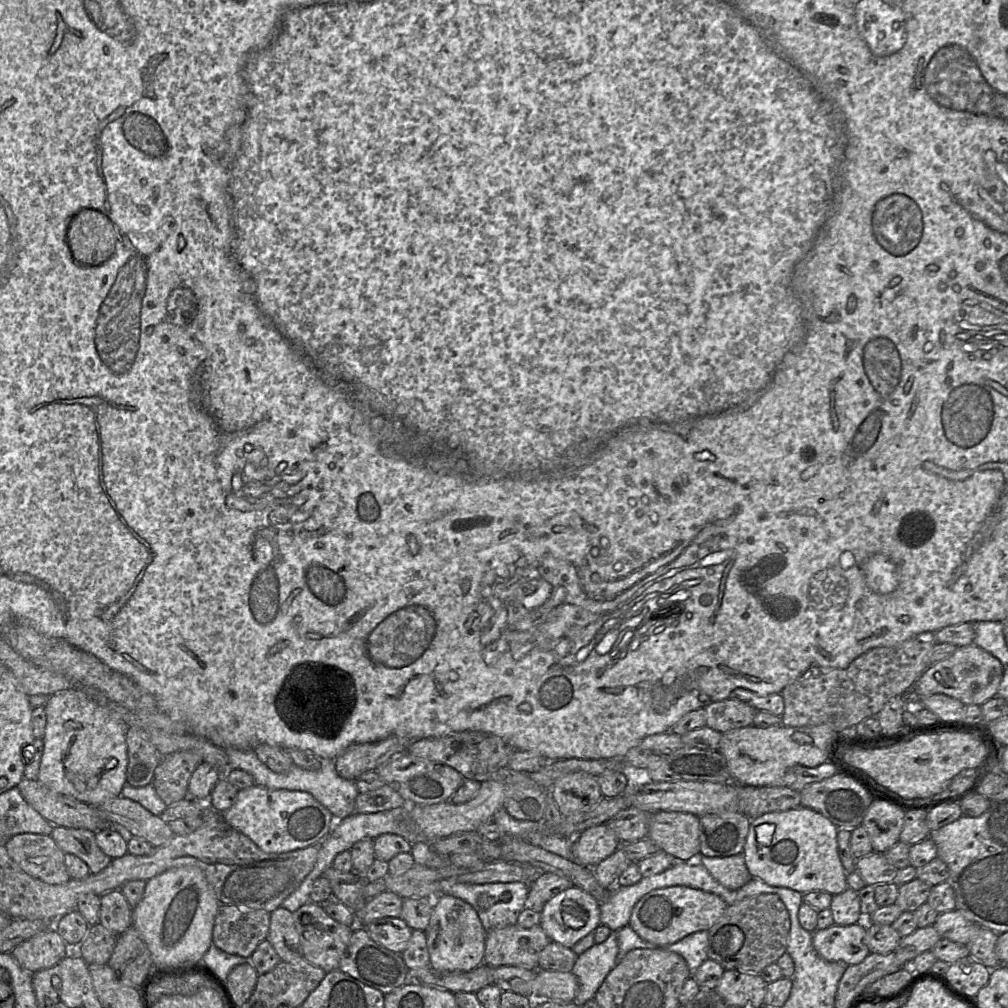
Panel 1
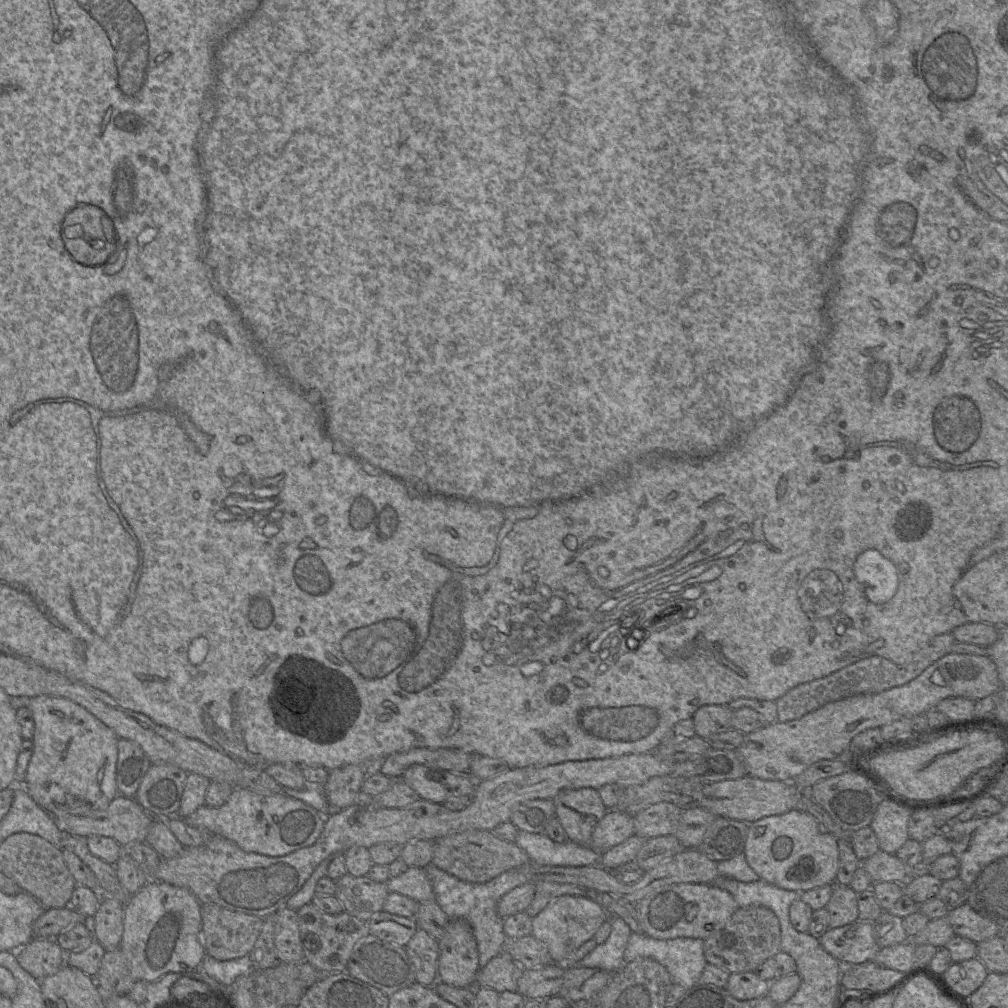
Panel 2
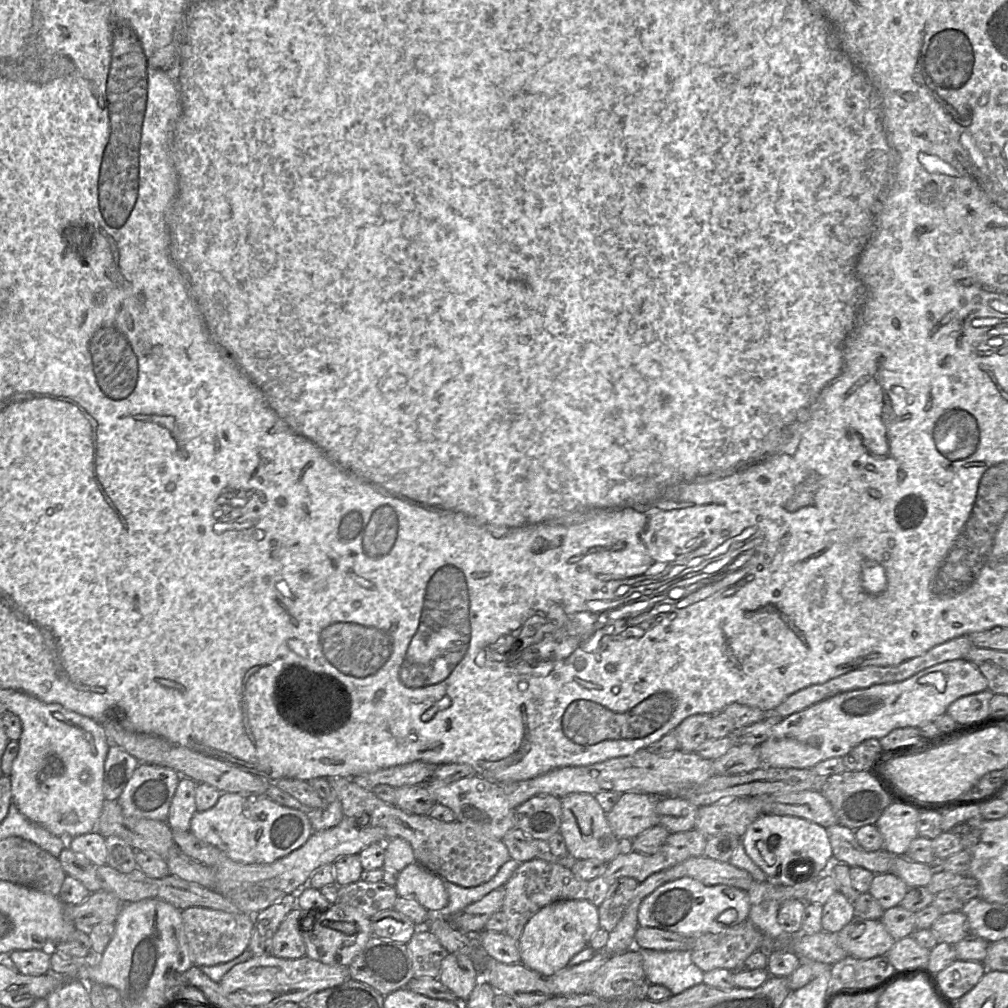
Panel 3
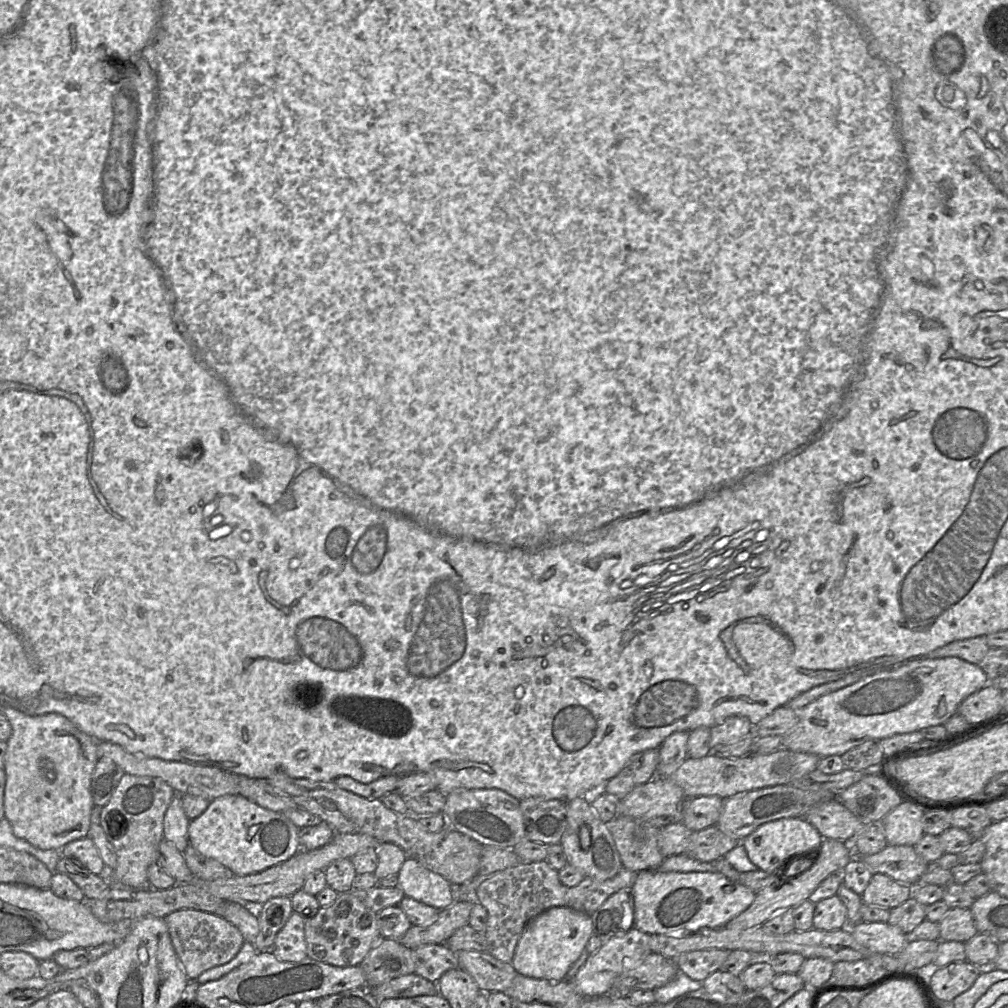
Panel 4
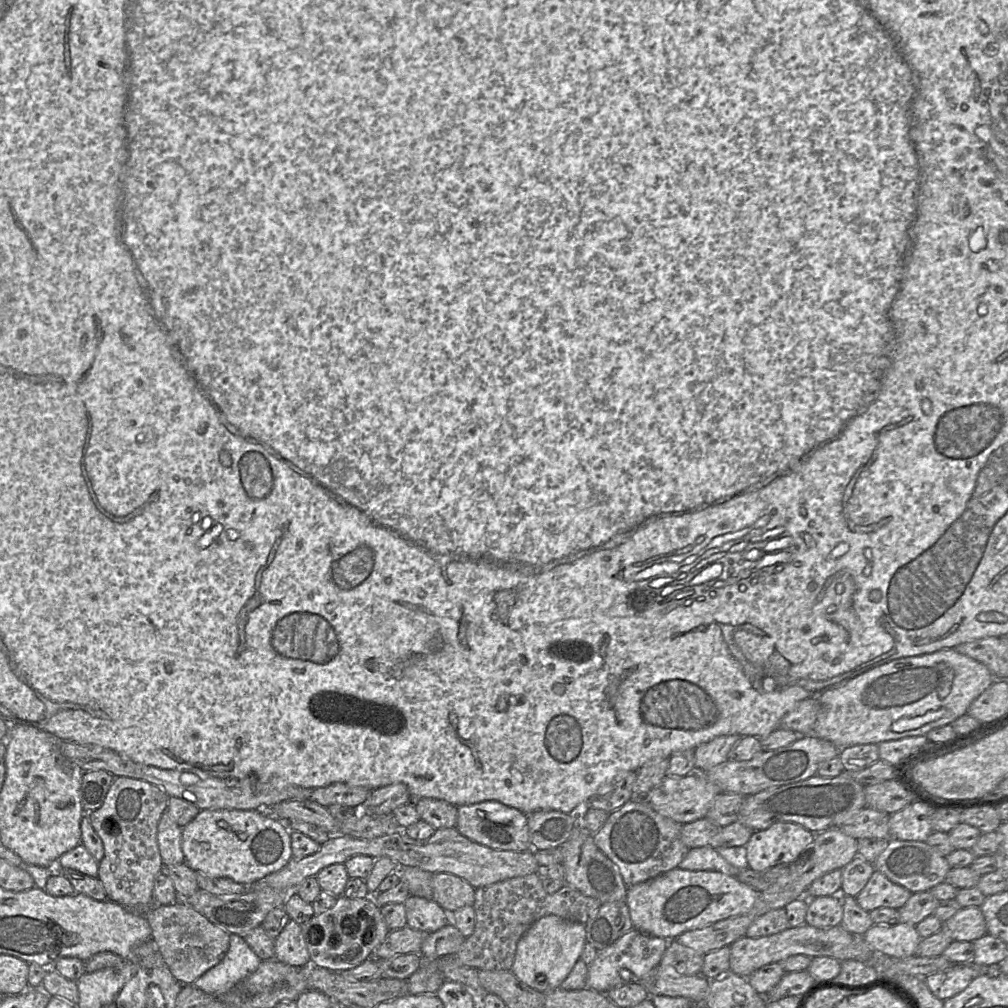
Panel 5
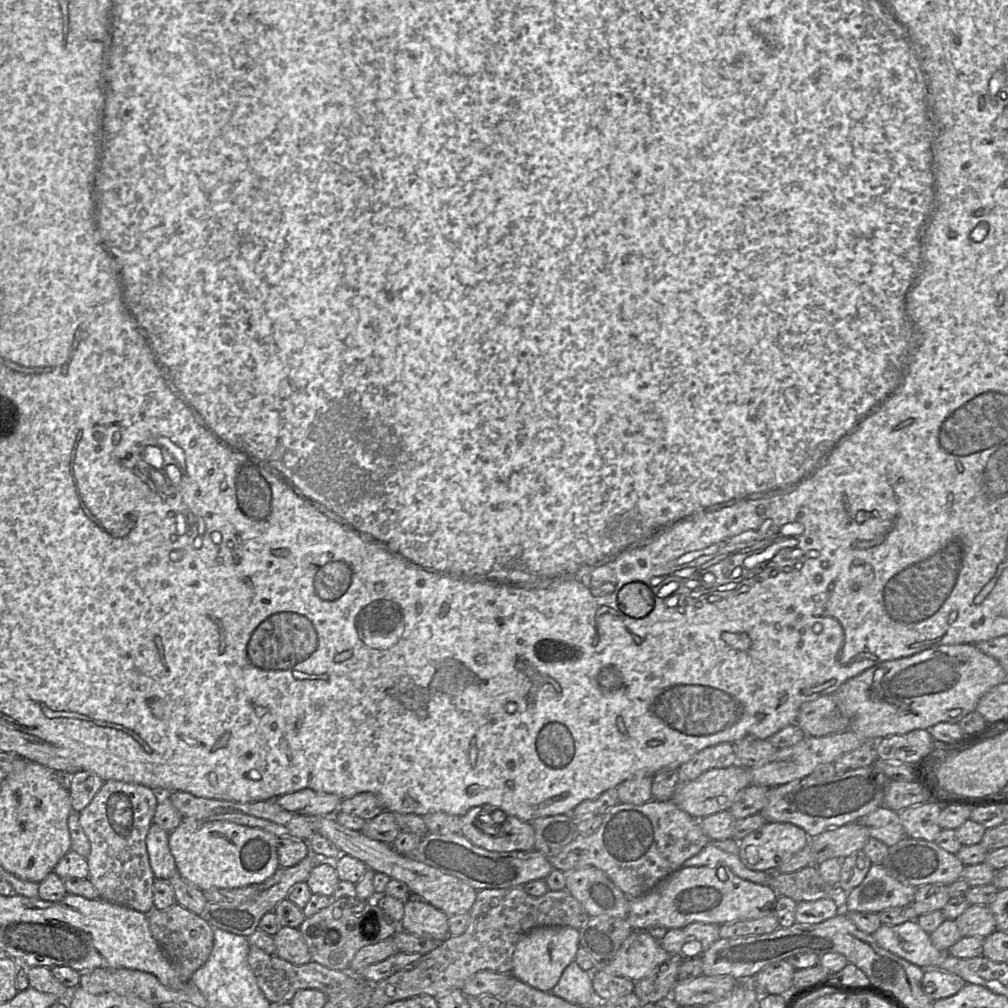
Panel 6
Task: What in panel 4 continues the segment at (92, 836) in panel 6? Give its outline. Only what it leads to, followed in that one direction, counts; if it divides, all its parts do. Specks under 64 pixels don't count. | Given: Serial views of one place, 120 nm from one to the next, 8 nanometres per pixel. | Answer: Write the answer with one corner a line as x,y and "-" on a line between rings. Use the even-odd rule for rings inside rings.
124,774
110,800
100,812
99,825
117,857
116,866
110,869
110,886
130,889
151,889
147,869
158,859
158,846
163,839
163,818
171,803
174,789
157,777

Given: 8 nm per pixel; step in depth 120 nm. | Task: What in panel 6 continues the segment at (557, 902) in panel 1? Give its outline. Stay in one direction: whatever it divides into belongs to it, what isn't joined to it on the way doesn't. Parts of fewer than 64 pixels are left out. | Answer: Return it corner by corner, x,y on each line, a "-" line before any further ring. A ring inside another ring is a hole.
569,926
532,928
515,945
511,974
533,988
549,992
558,983
564,969
574,960
579,946
578,929

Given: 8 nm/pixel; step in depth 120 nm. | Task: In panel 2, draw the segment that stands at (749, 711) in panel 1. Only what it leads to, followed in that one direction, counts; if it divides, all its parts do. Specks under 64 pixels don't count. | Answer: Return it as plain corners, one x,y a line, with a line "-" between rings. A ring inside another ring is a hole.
705,705
692,716
695,734
704,739
732,730
733,709
725,705

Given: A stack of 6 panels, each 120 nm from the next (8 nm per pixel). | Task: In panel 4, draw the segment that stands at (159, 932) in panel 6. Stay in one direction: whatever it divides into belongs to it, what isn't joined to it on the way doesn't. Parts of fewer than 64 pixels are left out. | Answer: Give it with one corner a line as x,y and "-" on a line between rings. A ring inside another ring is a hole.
180,909
164,918
169,935
187,977
196,978
204,971
225,964
240,951
245,939
241,932
224,917
200,910

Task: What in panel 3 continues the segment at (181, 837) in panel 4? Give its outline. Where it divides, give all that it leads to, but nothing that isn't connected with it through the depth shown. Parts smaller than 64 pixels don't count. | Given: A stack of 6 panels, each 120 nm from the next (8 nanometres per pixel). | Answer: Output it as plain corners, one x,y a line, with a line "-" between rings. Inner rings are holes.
181,777
172,798
167,824
171,831
189,831
190,821
196,812
195,791
198,783

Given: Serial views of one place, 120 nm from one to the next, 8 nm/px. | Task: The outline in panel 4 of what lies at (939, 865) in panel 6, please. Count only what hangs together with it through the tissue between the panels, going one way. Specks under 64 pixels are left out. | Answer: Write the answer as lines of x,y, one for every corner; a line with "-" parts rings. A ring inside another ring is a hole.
887,845
880,852
858,857
875,873
885,874
892,879
909,885
918,885
928,863
916,852
914,846

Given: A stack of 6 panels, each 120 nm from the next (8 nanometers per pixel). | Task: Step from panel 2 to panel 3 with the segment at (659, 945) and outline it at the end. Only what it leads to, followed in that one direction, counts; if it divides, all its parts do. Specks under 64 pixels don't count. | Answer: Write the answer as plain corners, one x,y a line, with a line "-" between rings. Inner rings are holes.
639,948
639,952
647,982
665,986
672,995
703,983
704,972
692,962
692,951

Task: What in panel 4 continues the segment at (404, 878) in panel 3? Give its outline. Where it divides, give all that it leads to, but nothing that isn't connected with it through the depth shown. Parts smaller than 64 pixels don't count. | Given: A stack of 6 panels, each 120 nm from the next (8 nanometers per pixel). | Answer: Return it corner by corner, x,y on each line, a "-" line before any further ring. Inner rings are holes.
407,857
398,872
398,885
417,901
444,910
454,904
451,883
425,867
419,861

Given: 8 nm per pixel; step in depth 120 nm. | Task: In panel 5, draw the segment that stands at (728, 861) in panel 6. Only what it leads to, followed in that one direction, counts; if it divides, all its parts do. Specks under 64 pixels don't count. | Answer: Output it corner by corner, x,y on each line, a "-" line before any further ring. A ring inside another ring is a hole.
711,846
690,849
677,868
690,871
718,871
736,878
741,870
744,870
727,862

